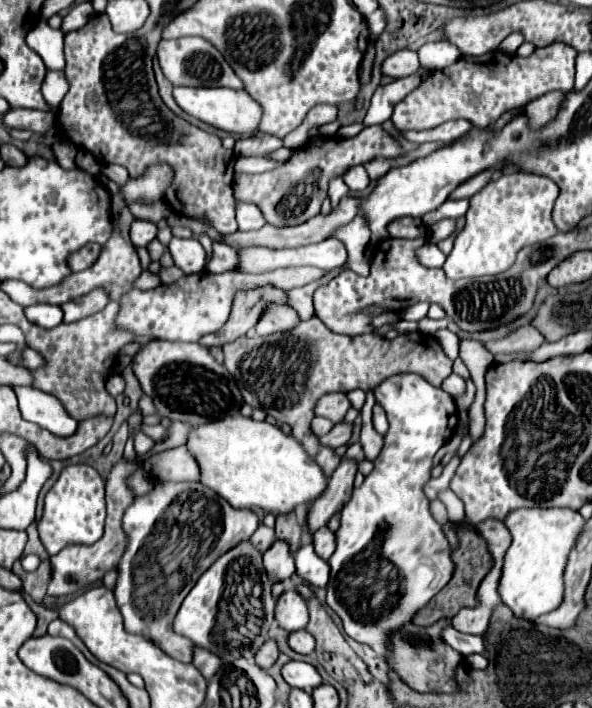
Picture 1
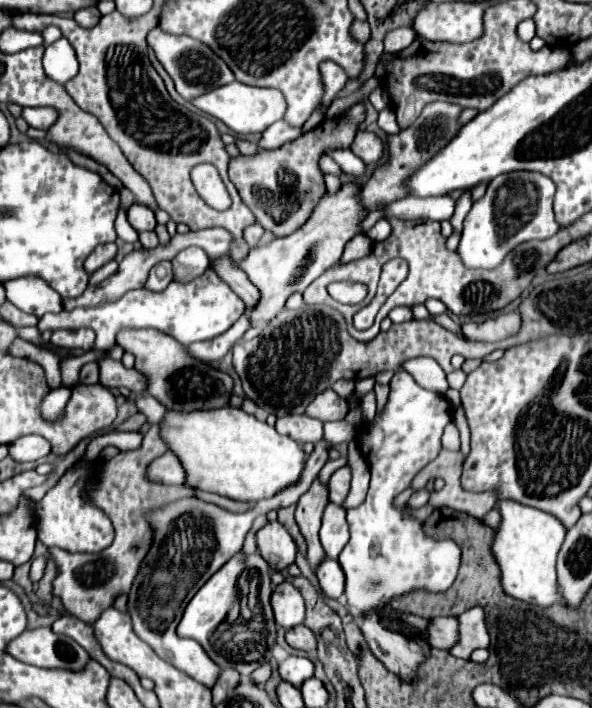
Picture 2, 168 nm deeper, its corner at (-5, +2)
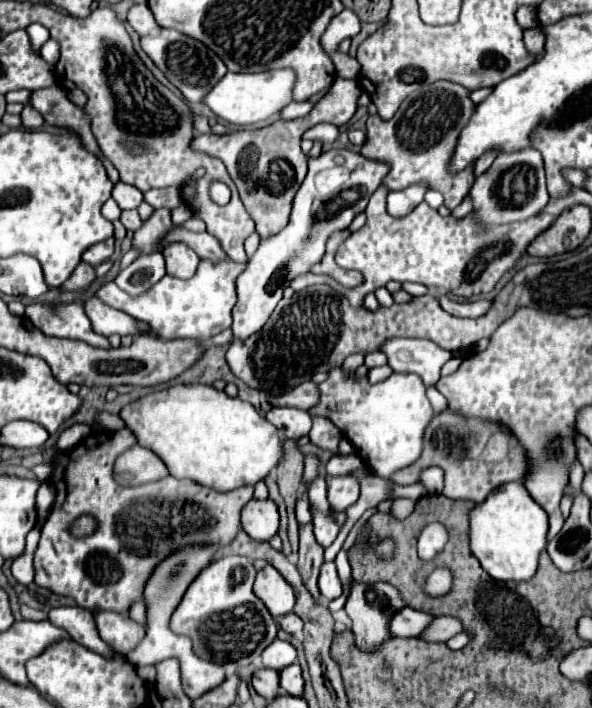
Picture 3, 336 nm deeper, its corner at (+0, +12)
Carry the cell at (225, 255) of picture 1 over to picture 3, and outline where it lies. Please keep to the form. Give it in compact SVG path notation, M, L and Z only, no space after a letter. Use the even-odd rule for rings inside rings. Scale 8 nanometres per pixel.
M331 148L319 158L309 158L309 172L293 200L289 224L279 234L261 240L257 252L247 260L247 268L237 276L237 304L233 308L231 326L235 338L247 338L259 328L263 328L277 302L283 298L283 288L287 280L309 272L311 266L323 258L325 244L331 234L345 230L353 222L353 218L365 210L369 196L377 190L385 174L385 164L371 162L361 154L349 150ZM335 198L341 198L345 206L339 214L327 216L327 204ZM279 270L285 272L283 278L275 278Z

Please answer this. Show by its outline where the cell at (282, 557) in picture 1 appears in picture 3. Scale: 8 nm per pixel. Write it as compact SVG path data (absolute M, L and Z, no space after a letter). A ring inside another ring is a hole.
M251 500L243 508L243 530L257 542L269 542L279 532L279 512L271 500Z

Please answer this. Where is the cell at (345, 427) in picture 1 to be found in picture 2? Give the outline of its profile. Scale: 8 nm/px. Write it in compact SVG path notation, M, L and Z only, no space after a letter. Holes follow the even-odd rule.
M318 442L304 464L304 474L300 474L300 482L294 482L292 486L288 486L288 490L282 490L272 498L260 500L248 512L234 514L200 498L182 498L178 502L154 510L152 518L148 518L154 528L154 544L146 560L142 562L142 568L128 596L128 612L134 624L134 632L146 644L150 644L150 648L160 658L186 672L202 686L212 688L212 682L216 682L216 674L220 674L220 668L208 658L208 654L196 640L184 640L176 634L176 626L182 618L184 606L214 572L218 572L236 552L240 552L244 536L258 514L266 514L268 510L286 508L298 502L298 498L310 488L310 484L326 464L328 448L328 442Z

